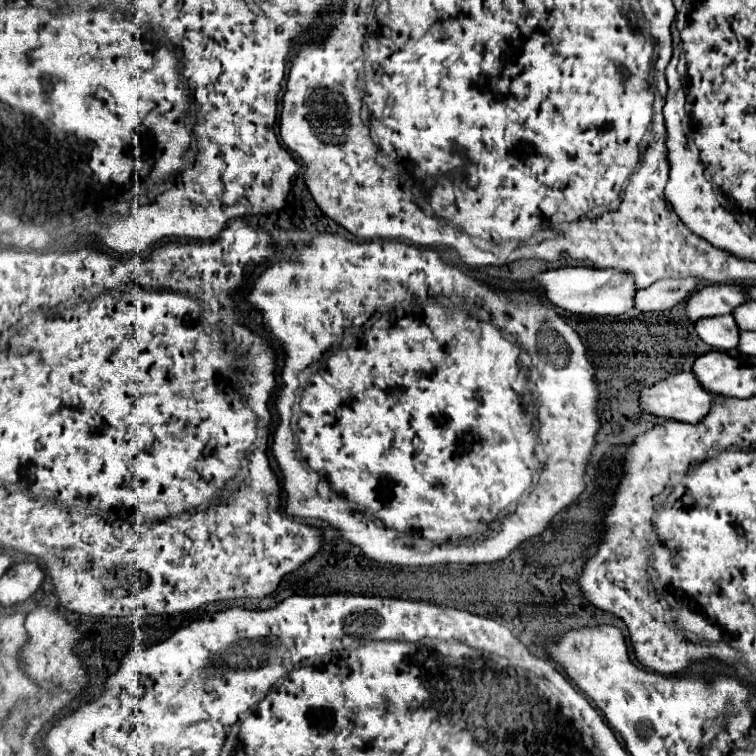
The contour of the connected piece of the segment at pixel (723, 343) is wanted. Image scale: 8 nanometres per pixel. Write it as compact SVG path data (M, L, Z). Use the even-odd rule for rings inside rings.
M732 314L700 318L696 322L696 332L706 344L718 350L732 350L740 342L740 328L736 328Z

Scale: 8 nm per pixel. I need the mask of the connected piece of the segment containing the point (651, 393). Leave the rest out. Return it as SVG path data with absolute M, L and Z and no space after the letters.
M692 372L676 374L640 394L646 412L690 424L698 424L710 412L714 398L716 394L702 388Z

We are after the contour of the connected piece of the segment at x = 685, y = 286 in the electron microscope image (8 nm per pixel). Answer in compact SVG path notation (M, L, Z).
M694 276L680 280L658 280L656 284L636 292L636 308L644 312L660 312L668 310L682 300L686 300L698 286L700 280Z

